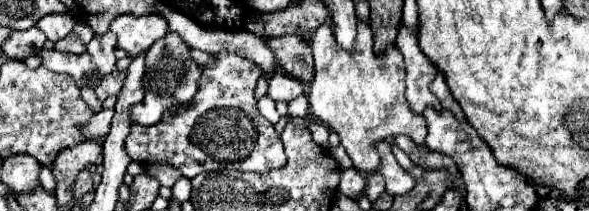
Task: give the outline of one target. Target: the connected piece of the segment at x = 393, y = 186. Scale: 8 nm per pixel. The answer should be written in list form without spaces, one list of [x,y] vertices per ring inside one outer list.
[[[378,141],[376,151],[380,155],[380,165],[378,165],[376,171],[386,181],[386,193],[388,195],[404,195],[404,193],[408,193],[408,189],[414,187],[414,177],[410,173],[406,173],[398,165],[396,157],[390,151],[390,145],[386,141]]]

